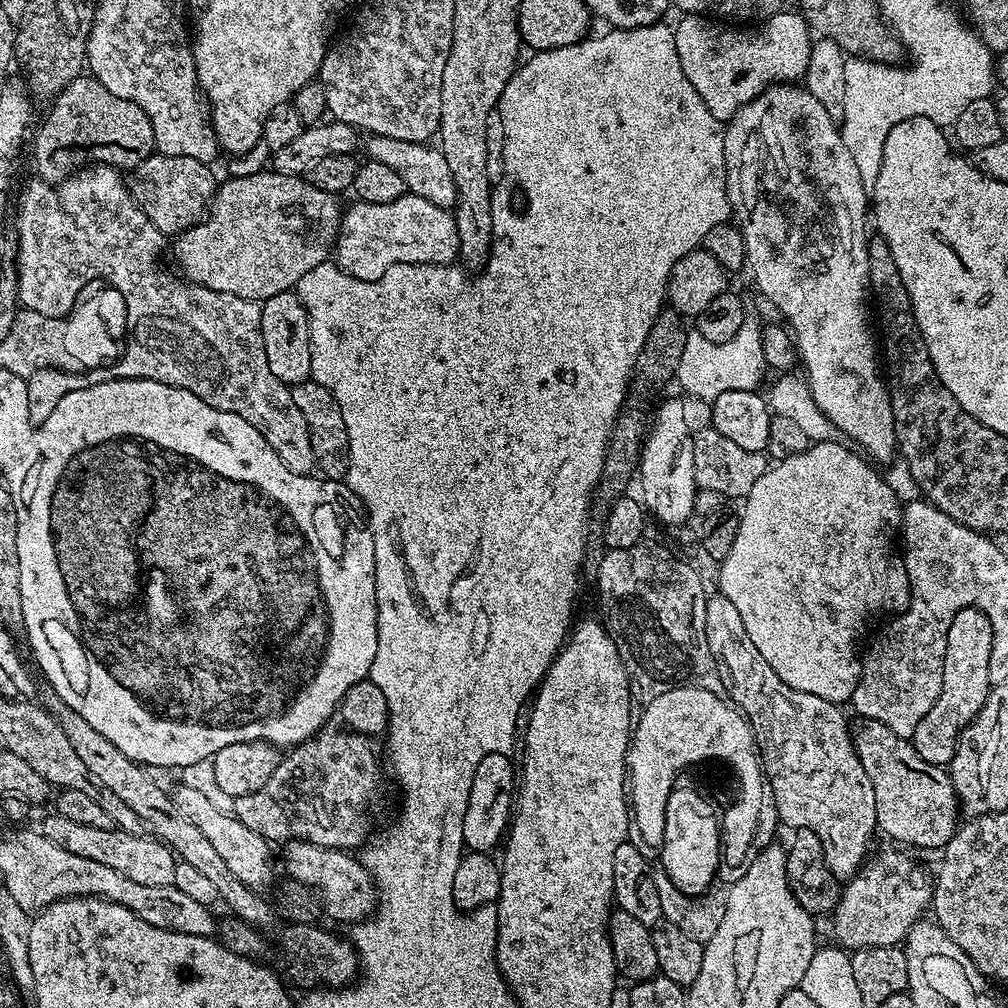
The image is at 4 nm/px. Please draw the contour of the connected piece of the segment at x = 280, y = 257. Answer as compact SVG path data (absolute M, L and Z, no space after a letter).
M271 170L236 176L217 187L206 218L175 237L176 260L191 283L234 294L238 298L263 302L274 294L291 292L302 274L325 263L333 251L342 215L342 207L336 200L339 199L333 193L318 190L318 186L304 176L278 174Z

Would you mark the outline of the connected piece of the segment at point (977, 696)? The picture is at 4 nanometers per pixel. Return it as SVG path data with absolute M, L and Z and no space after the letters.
M963 608L954 614L950 630L946 634L944 665L942 666L942 694L938 702L930 706L926 718L918 722L918 730L910 737L914 750L926 762L941 766L951 765L956 753L960 731L980 713L988 697L990 682L990 650L992 649L992 627L984 612L976 608Z

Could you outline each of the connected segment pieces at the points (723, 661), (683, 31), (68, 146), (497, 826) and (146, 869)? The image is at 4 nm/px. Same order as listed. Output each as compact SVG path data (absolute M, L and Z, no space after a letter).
M719 594L708 596L704 633L710 654L714 654L716 675L722 688L724 684L723 691L727 699L739 709L752 728L764 769L766 788L771 803L772 800L776 803L781 822L789 824L792 830L807 828L822 849L825 869L829 873L832 871L837 881L847 881L865 863L864 855L868 852L868 843L872 840L872 832L877 831L877 826L874 790L870 786L870 778L866 778L866 770L862 770L856 747L852 745L850 724L848 728L847 718L840 713L843 712L841 705L826 702L826 698L814 698L814 694L802 694L802 690L786 686L786 682L774 674L770 662L766 662L766 658L754 650L754 642L750 642L750 634L746 634L746 626L742 626L742 617L730 598Z
M795 10L778 11L755 26L737 26L707 14L684 14L679 18L674 31L682 74L690 78L690 86L706 102L706 110L721 122L731 120L739 108L773 84L796 82L805 75L814 36L807 20Z
M81 74L78 78L74 78L74 82L70 82L56 97L54 97L50 107L52 107L52 109L49 110L48 117L41 122L40 129L36 132L36 145L32 148L32 156L36 159L35 175L39 177L39 179L49 182L67 180L73 172L85 167L89 162L92 164L108 164L111 168L117 170L131 170L137 168L143 160L150 158L156 152L154 126L150 126L150 118L146 118L146 110L142 110L142 106L138 106L134 102L126 102L126 98L118 98L118 94L110 94L110 90L106 90L106 86L102 86L102 82L92 79L91 75Z
M504 752L486 754L482 762L478 762L478 770L474 770L474 778L470 786L470 798L466 806L466 814L462 822L462 838L465 849L473 852L491 853L496 843L501 843L510 817L514 812L514 789L518 784L518 772L512 769L512 760Z
M51 814L38 824L38 830L50 842L62 846L62 850L70 850L70 854L78 854L78 858L90 858L93 862L102 862L102 866L110 866L118 870L118 874L126 874L134 882L145 886L166 886L174 884L174 872L178 857L150 834L135 836L123 832L115 826L99 828L98 826L82 826L82 822L70 822L70 818L62 818L59 814Z

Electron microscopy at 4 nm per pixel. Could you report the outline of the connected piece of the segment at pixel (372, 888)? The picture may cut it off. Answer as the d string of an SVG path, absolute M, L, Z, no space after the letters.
M290 840L283 845L284 868L289 877L304 883L322 901L323 911L345 926L359 922L377 907L376 884L355 855L338 848L327 848L305 840Z

